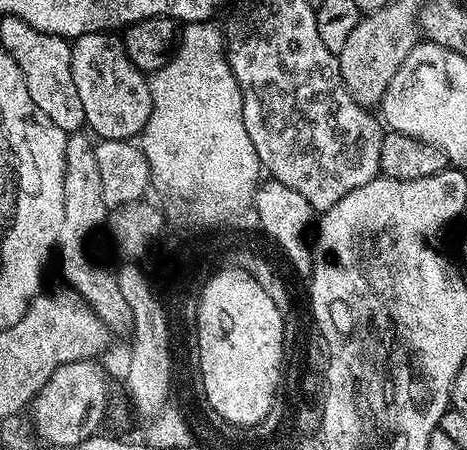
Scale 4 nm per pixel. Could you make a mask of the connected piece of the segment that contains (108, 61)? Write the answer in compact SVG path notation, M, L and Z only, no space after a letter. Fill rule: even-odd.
M108 30L74 37L71 44L71 62L73 80L77 86L78 97L81 98L82 105L85 108L86 127L99 132L97 136L100 141L134 141L137 136L137 130L142 129L145 123L144 113L149 113L153 110L153 98L150 79L141 70L137 70L137 66L133 66L133 62L129 60L129 54L123 45L122 35Z

